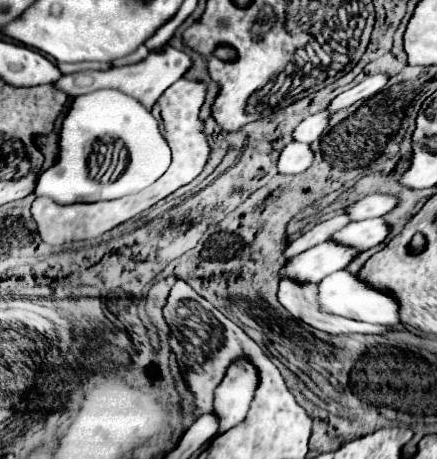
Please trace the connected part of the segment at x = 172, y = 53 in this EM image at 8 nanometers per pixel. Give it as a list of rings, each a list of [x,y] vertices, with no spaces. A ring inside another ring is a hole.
[[[170,45],[152,51],[146,61],[140,61],[138,65],[128,65],[128,67],[112,67],[108,71],[86,71],[86,73],[70,73],[64,75],[62,81],[56,81],[54,85],[58,89],[62,89],[64,93],[68,93],[70,97],[78,97],[84,93],[92,93],[96,89],[102,87],[112,87],[112,89],[120,89],[126,95],[132,95],[134,99],[142,101],[142,105],[146,105],[148,109],[152,109],[152,105],[156,103],[156,99],[164,93],[164,89],[168,89],[172,83],[176,83],[178,79],[182,79],[182,75],[192,67],[192,59],[190,55],[186,55],[184,51],[178,51]]]

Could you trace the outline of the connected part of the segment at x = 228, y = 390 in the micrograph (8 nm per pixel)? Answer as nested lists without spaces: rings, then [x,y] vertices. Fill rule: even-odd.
[[[238,357],[236,361],[232,361],[232,365],[226,371],[226,377],[222,379],[214,395],[214,409],[222,413],[224,421],[218,433],[232,429],[234,425],[246,419],[258,383],[258,369],[252,361],[248,361],[246,357]]]

